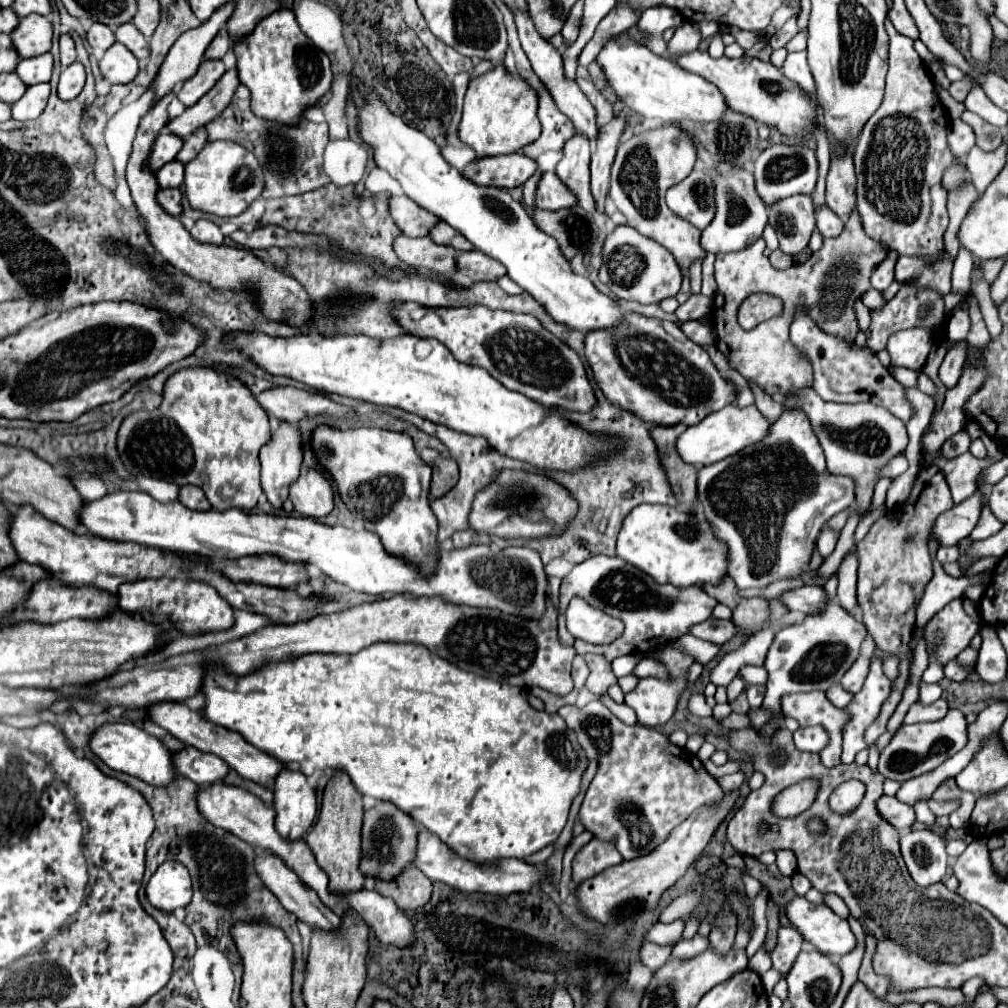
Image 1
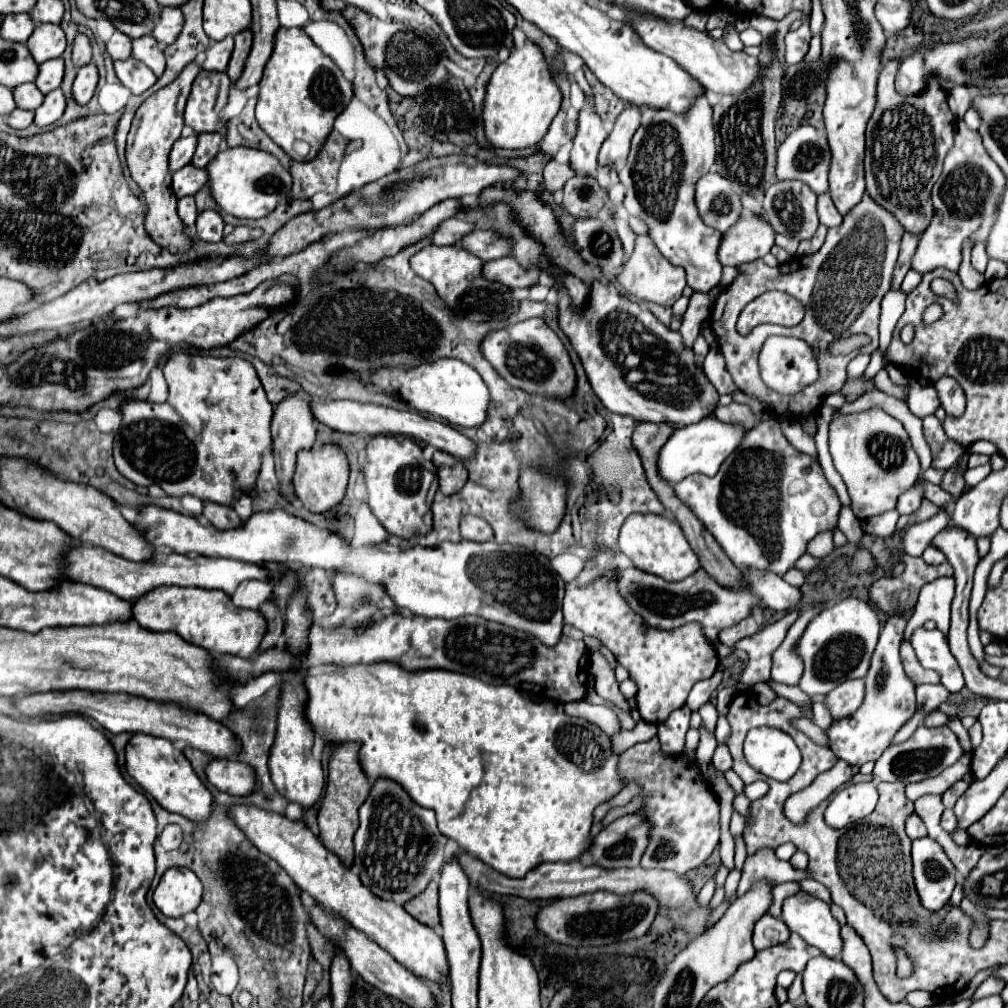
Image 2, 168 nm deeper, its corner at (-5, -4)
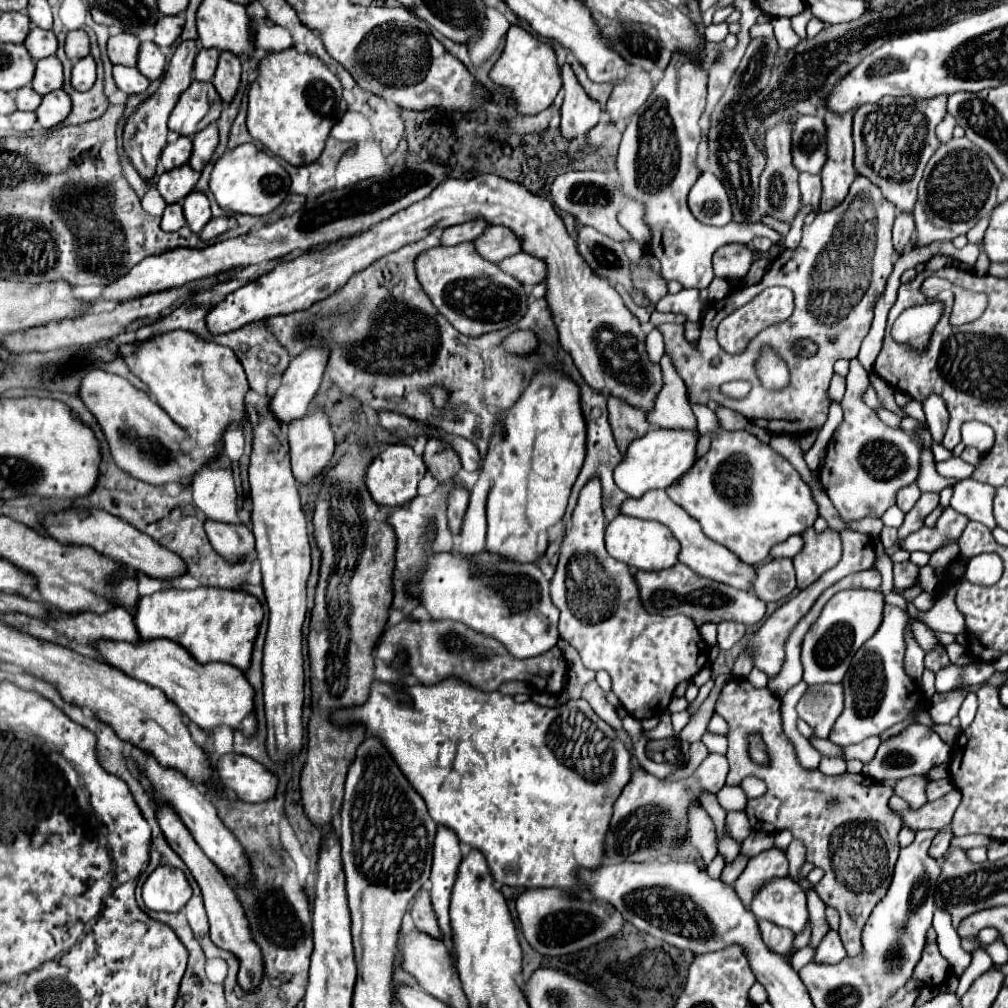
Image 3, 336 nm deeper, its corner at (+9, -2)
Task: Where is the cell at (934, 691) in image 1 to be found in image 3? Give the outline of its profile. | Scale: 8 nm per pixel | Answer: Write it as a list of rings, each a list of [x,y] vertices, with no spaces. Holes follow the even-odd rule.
[[[870,737],[858,745],[852,745],[852,747],[846,747],[844,749],[844,759],[860,759],[862,763],[868,763],[874,759],[876,755],[876,749],[880,745],[880,739],[878,737]]]

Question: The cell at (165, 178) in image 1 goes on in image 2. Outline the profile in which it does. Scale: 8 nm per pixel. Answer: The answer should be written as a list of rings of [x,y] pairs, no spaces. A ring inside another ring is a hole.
[[[186,165],[172,175],[172,189],[178,199],[194,195],[204,185],[206,185],[206,169],[196,169],[194,165]]]

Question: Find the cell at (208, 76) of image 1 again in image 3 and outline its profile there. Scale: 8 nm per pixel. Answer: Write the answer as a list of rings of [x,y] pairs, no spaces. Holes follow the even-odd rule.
[[[192,81],[192,85],[178,99],[168,127],[178,135],[192,137],[222,113],[222,99],[212,83]]]

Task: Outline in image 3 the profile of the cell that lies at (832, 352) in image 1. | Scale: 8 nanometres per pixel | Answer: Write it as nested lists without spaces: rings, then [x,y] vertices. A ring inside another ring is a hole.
[[[764,349],[758,359],[758,377],[766,387],[784,387],[788,385],[788,367],[786,363],[774,355],[774,351]]]

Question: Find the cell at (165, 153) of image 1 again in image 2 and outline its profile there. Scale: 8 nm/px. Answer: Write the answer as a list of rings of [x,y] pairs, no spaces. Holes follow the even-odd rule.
[[[180,137],[170,151],[170,173],[176,173],[192,161],[196,151],[196,137]]]

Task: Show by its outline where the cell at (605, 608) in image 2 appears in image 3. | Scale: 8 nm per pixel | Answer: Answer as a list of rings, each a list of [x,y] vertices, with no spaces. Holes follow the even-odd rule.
[[[592,477],[580,491],[572,523],[560,547],[556,573],[550,581],[550,597],[560,609],[560,637],[580,653],[586,669],[608,671],[616,697],[636,719],[662,715],[676,685],[692,679],[708,663],[710,647],[700,637],[696,623],[686,615],[664,617],[648,613],[640,601],[634,571],[608,555],[604,547],[602,487],[598,477]],[[594,613],[610,615],[598,623],[590,623],[590,615]]]

